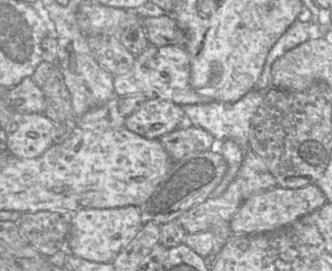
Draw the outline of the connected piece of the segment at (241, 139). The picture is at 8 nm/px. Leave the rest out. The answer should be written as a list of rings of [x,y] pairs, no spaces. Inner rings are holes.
[[[253,89],[234,103],[211,101],[182,105],[186,124],[207,130],[217,142],[231,139],[246,152],[250,149],[251,121],[268,90]]]

